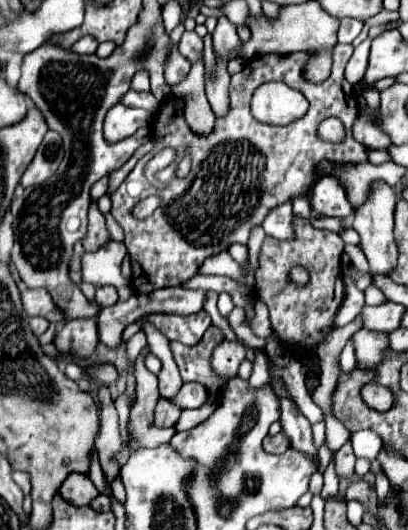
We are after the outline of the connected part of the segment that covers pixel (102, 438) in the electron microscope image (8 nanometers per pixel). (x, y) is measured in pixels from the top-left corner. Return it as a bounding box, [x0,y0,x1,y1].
[95,387,123,483]

